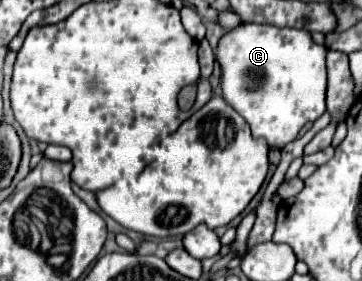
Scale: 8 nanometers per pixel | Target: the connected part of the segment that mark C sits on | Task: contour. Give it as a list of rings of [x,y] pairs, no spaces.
[[[241,24],[225,34],[217,46],[217,62],[223,72],[223,98],[249,122],[255,138],[265,138],[269,146],[283,148],[297,138],[307,122],[315,122],[325,112],[325,54],[327,48],[315,44],[307,30],[277,28],[271,24]]]

